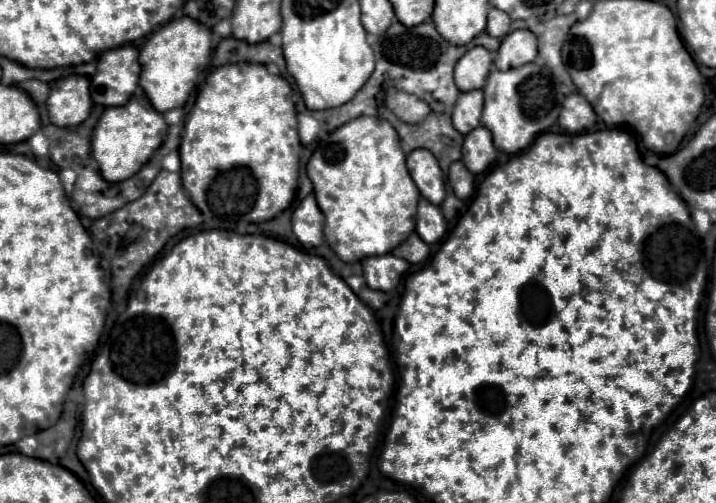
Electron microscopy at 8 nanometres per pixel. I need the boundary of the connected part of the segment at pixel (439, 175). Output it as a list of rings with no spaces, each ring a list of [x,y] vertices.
[[[419,148],[407,154],[407,168],[421,196],[431,200],[433,204],[441,204],[445,198],[445,186],[443,186],[443,172],[437,164],[437,158],[429,150]]]

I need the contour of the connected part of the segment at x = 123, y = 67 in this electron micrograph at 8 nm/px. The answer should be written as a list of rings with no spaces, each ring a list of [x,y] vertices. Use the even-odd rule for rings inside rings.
[[[119,46],[99,56],[97,74],[91,78],[91,98],[103,106],[125,104],[139,82],[141,64],[135,46]]]

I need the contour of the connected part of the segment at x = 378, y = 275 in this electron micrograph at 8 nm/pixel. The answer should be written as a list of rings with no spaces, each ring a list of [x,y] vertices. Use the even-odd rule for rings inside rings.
[[[383,254],[383,256],[369,256],[363,262],[363,278],[371,290],[393,290],[405,272],[409,270],[409,264],[405,260],[399,260],[397,256]]]

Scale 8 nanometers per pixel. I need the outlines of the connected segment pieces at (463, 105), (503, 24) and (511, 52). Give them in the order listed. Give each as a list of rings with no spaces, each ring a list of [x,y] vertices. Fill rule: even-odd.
[[[471,90],[463,92],[453,108],[453,126],[461,134],[467,134],[475,130],[481,124],[481,112],[483,112],[483,92]]]
[[[497,8],[489,10],[489,16],[487,16],[487,34],[489,36],[503,38],[509,32],[509,26],[511,26],[511,18],[505,12]]]
[[[515,30],[509,32],[503,40],[499,50],[495,52],[495,66],[499,70],[509,70],[533,62],[537,56],[537,38],[531,30]]]

